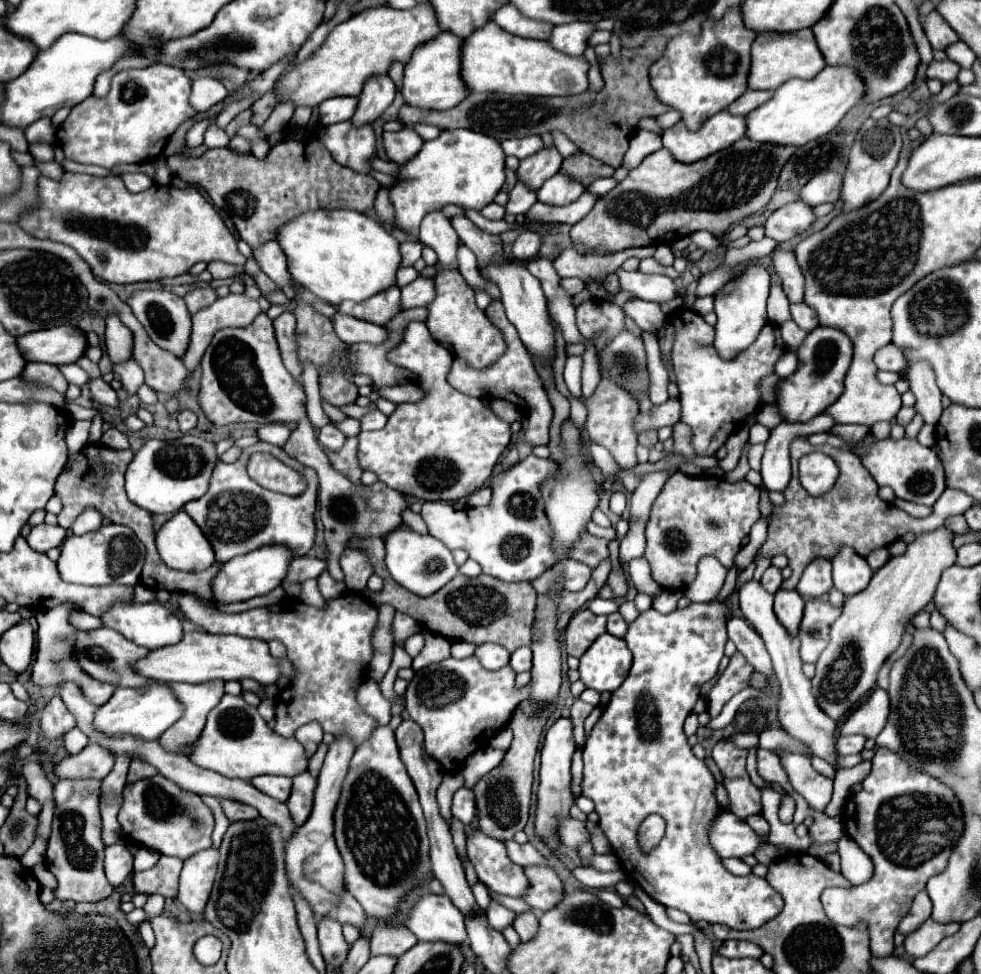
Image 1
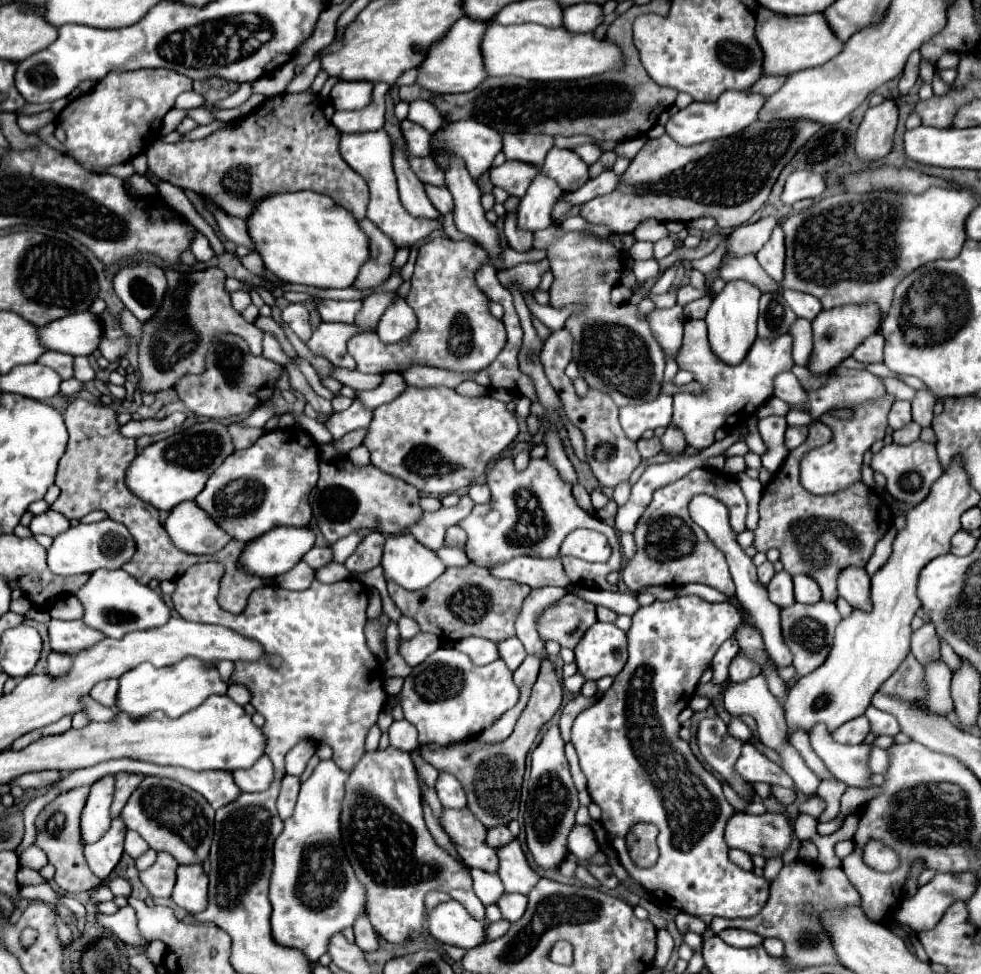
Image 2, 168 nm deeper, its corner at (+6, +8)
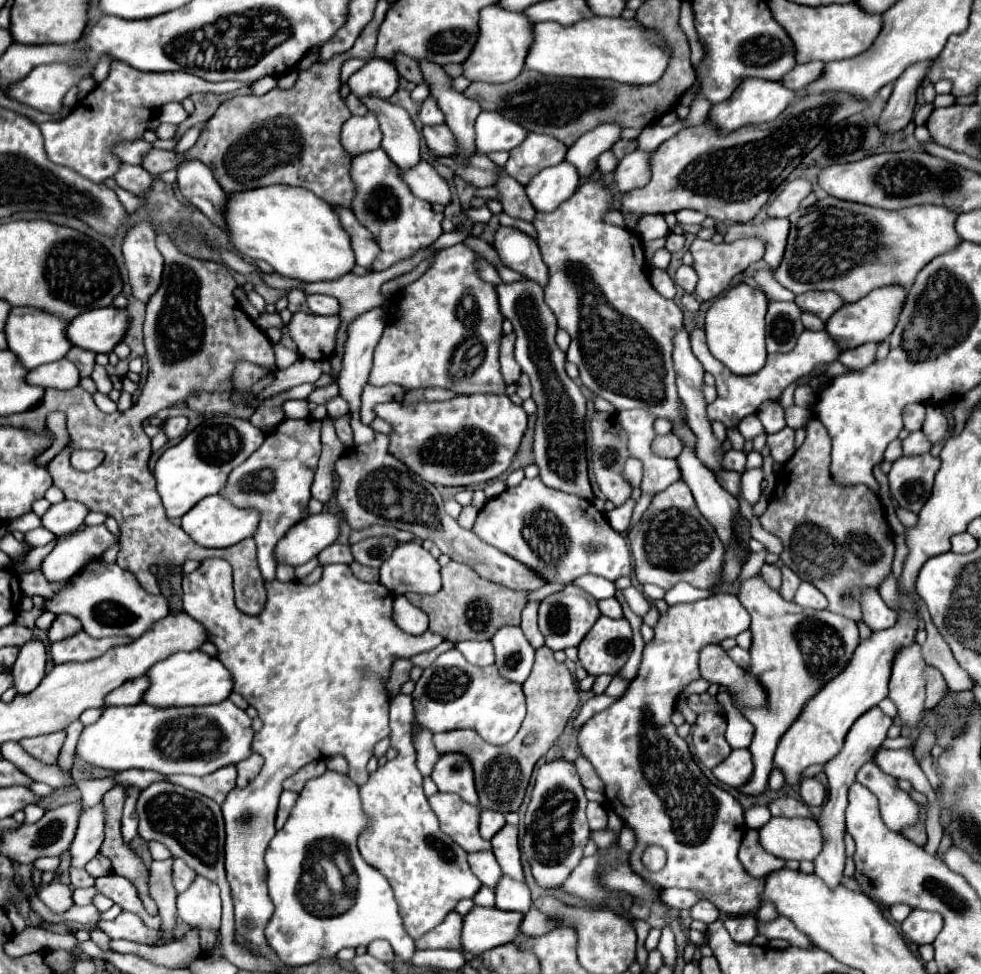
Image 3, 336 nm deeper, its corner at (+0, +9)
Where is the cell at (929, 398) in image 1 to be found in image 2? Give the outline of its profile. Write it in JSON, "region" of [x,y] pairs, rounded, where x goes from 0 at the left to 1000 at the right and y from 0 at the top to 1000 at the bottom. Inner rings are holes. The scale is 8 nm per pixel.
{"region":[[[935,402],[933,411],[931,411],[931,431],[933,431],[939,439],[949,437],[951,417],[953,417],[953,409],[951,409],[947,402]]]}

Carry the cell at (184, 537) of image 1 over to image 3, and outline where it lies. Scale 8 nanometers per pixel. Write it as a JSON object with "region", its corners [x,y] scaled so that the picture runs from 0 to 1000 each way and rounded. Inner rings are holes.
{"region":[[[215,508],[205,512],[195,525],[191,525],[185,531],[185,543],[199,553],[205,562],[233,562],[240,560],[252,551],[258,551],[264,537],[264,527],[260,523],[244,523],[238,521],[235,514],[231,514],[225,508]]]}

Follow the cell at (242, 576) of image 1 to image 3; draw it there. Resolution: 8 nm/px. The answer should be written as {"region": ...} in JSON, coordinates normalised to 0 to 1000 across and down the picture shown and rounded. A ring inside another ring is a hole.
{"region":[[[339,527],[317,529],[299,539],[280,562],[280,576],[286,580],[309,580],[323,572],[346,551],[348,533]]]}

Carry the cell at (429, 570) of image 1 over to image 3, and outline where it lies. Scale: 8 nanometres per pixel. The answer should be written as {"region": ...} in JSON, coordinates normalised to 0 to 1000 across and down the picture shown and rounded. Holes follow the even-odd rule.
{"region":[[[427,555],[407,557],[388,582],[388,599],[401,611],[411,611],[415,607],[441,611],[450,605],[448,584],[445,574],[435,568]]]}

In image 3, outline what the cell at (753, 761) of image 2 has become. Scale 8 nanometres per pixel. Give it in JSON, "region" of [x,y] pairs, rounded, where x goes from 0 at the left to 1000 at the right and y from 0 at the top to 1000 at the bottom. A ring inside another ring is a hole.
{"region":[[[764,769],[745,771],[745,775],[727,790],[727,796],[743,808],[757,808],[768,796],[768,781]]]}

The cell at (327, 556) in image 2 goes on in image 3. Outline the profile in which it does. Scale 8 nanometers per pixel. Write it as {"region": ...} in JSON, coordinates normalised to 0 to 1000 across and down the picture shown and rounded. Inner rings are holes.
{"region":[[[339,557],[335,562],[331,562],[325,570],[323,570],[327,580],[337,580],[337,578],[358,578],[360,570],[358,570],[358,562],[356,560],[348,560],[348,557]]]}

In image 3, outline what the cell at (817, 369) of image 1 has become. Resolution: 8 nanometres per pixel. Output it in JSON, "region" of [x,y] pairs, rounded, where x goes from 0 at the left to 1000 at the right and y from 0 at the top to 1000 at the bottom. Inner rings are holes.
{"region":[[[900,295],[900,297],[892,297],[886,303],[882,303],[880,307],[872,309],[872,311],[863,311],[859,313],[855,319],[851,319],[851,323],[841,332],[841,340],[849,346],[849,350],[853,352],[853,356],[857,360],[876,356],[880,352],[888,352],[886,348],[898,348],[902,350],[908,340],[914,334],[920,309],[923,309],[923,297],[920,295]]]}

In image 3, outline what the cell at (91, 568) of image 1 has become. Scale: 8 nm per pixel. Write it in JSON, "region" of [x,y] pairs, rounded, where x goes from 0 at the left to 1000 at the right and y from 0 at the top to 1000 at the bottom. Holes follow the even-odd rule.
{"region":[[[107,539],[87,541],[85,545],[60,553],[56,564],[46,572],[42,586],[50,597],[68,597],[89,578],[103,574],[105,568],[119,557],[121,551]]]}

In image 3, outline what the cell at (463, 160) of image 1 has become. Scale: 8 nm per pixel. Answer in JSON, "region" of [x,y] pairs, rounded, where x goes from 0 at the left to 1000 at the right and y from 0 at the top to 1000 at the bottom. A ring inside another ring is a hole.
{"region":[[[490,114],[488,120],[484,122],[484,137],[486,137],[484,143],[486,157],[490,159],[498,159],[505,155],[521,155],[537,139],[537,134],[529,130],[525,124],[515,122],[509,116],[496,114]]]}

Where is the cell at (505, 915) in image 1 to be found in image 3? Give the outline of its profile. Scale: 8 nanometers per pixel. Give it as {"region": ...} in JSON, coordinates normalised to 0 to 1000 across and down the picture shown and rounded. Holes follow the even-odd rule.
{"region":[[[501,874],[478,876],[478,888],[480,888],[480,894],[488,900],[488,905],[498,913],[505,913],[505,907],[509,907],[509,902],[513,900],[511,890]]]}

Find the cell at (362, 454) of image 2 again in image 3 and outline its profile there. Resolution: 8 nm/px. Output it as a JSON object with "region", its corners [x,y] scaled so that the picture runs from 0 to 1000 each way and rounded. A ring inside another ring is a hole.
{"region":[[[382,315],[376,317],[368,323],[364,323],[356,336],[354,336],[354,348],[352,348],[352,362],[350,362],[350,377],[344,389],[344,395],[348,399],[348,406],[354,410],[356,418],[358,418],[358,438],[360,438],[360,447],[362,447],[362,457],[370,457],[370,455],[378,455],[378,451],[382,449],[382,443],[376,436],[370,436],[366,432],[366,418],[368,418],[368,399],[374,393],[376,381],[378,381],[378,373],[380,373],[380,358],[384,354],[384,350],[388,348],[392,336],[392,321],[390,317]]]}

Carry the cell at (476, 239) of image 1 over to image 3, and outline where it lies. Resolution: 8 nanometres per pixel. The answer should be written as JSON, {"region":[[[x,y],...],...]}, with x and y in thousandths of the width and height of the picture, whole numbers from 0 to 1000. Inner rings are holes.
{"region":[[[429,165],[419,176],[409,176],[409,182],[417,190],[421,200],[425,200],[427,204],[433,204],[437,208],[458,210],[460,206],[458,188],[452,182],[448,182],[448,178],[441,174],[439,167]]]}

